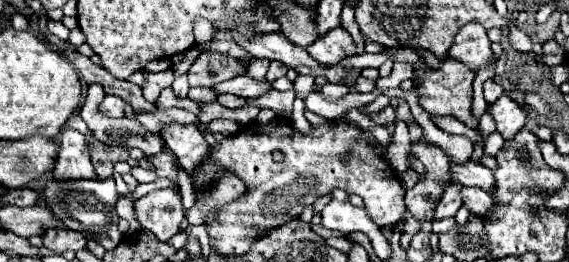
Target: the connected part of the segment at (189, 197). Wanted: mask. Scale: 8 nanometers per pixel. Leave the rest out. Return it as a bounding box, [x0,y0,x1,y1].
[176,159,194,211]

